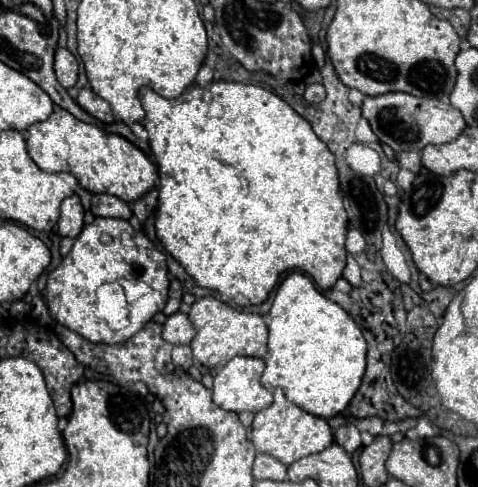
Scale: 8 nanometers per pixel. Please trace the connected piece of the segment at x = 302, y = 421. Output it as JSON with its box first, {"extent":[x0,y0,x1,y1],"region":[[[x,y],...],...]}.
{"extent":[252,387,334,465],"region":[[[280,387],[274,389],[274,403],[256,413],[252,427],[254,427],[252,441],[254,441],[256,449],[270,453],[272,457],[280,459],[286,465],[290,465],[292,461],[296,461],[300,457],[318,453],[318,451],[326,449],[330,443],[334,443],[334,429],[328,425],[328,421],[324,417],[304,411],[302,407],[298,407],[296,403],[286,399],[284,389],[280,389]]]}

